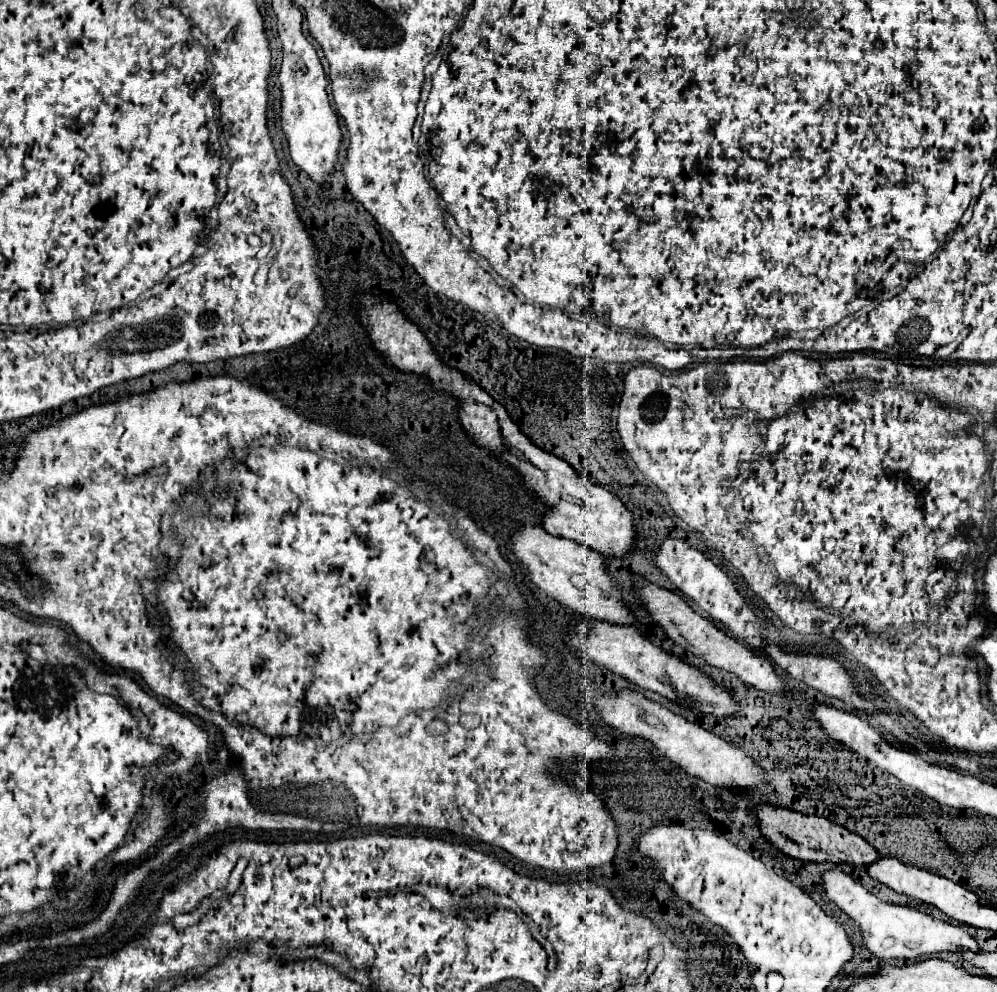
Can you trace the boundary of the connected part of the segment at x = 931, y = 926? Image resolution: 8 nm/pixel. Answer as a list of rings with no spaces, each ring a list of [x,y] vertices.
[[[830,870],[822,874],[822,882],[826,888],[826,894],[840,910],[844,910],[852,920],[858,922],[866,948],[876,954],[878,958],[902,958],[902,960],[922,960],[932,954],[940,952],[980,952],[978,942],[964,932],[960,926],[954,926],[950,922],[944,922],[940,918],[934,918],[930,914],[924,914],[910,906],[896,906],[886,904],[874,894],[870,894],[864,886],[860,886],[854,878],[840,870]]]

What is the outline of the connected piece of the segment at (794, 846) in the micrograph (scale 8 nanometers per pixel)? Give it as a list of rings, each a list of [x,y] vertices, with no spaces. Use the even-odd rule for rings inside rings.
[[[760,806],[758,820],[760,820],[760,832],[774,846],[778,846],[784,854],[804,862],[834,862],[834,864],[850,864],[856,868],[868,868],[870,864],[880,860],[876,848],[870,846],[862,836],[852,834],[844,826],[834,824],[820,816],[806,816],[778,806]]]

